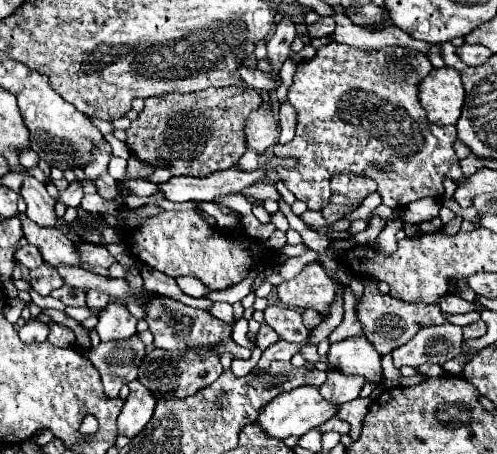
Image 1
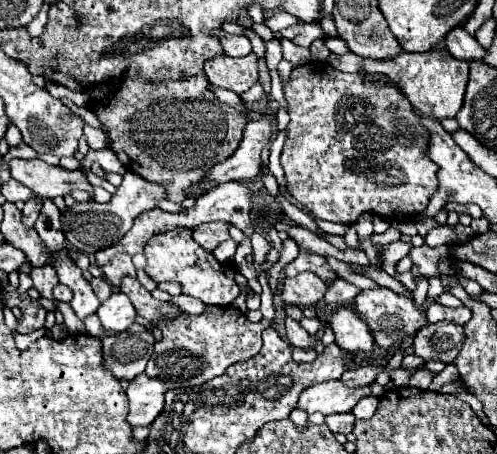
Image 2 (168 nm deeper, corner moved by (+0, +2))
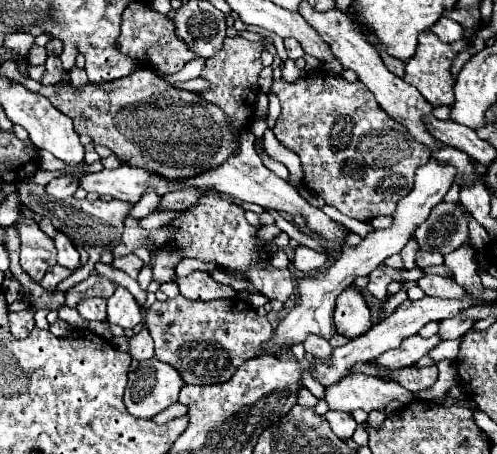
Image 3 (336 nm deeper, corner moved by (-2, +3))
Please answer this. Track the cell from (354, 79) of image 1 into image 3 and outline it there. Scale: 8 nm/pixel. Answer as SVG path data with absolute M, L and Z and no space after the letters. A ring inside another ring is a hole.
M314 73L300 77L294 83L280 79L272 85L272 91L278 95L282 105L282 113L274 125L274 135L286 149L300 157L304 185L320 195L326 205L332 205L340 213L358 221L368 221L378 215L394 215L398 201L410 193L410 187L414 187L414 171L430 159L426 147L416 139L410 139L408 131L390 119L376 101L372 101L370 91L366 91L360 81L350 83L342 75Z

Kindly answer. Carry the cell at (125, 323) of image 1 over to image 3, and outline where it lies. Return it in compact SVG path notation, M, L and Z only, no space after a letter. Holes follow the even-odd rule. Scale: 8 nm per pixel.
M118 287L116 293L108 299L108 323L132 329L142 321L140 307L124 287Z

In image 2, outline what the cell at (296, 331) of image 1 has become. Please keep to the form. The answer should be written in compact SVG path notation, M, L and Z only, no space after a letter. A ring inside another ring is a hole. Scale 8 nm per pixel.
M286 318L286 334L288 334L288 342L296 348L316 348L316 338L312 338L296 320Z

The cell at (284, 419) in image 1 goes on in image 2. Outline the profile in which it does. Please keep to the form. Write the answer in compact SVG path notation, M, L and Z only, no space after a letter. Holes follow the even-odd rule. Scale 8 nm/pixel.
M328 380L312 388L306 388L300 394L300 400L296 406L306 410L308 414L322 412L324 416L328 416L328 414L338 414L338 412L352 412L358 400L370 394L372 394L370 386L348 388L344 386L342 380Z

